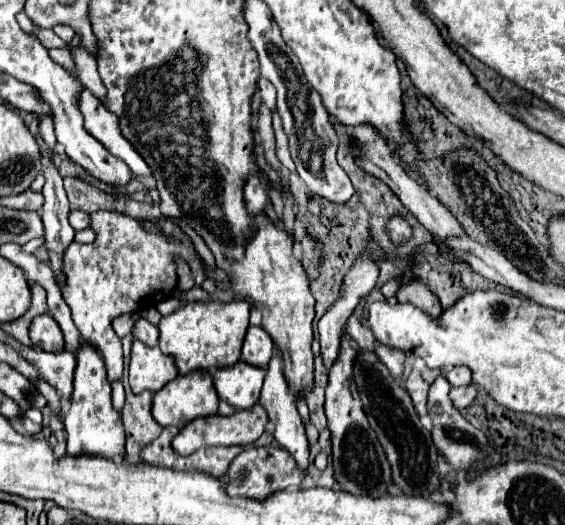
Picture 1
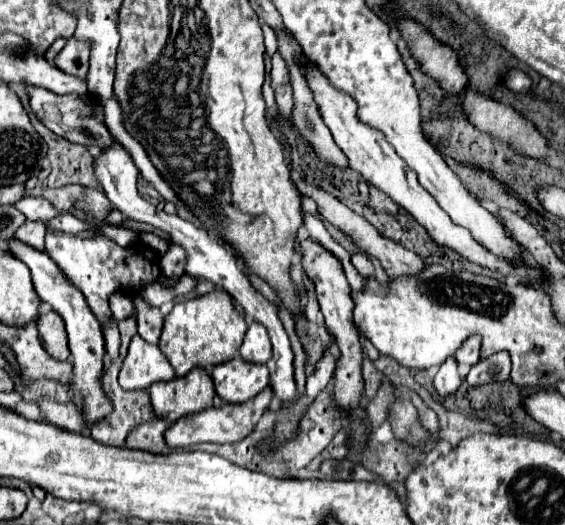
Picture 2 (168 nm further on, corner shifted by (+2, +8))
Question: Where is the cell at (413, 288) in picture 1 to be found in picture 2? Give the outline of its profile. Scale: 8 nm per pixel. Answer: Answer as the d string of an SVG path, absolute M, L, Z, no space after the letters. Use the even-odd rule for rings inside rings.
M300 178L300 180L298 180L298 188L300 188L300 192L302 192L304 196L310 196L310 198L318 204L318 210L320 210L322 218L326 218L330 224L334 224L334 226L336 226L338 230L342 230L346 236L350 236L350 238L354 240L354 244L356 244L362 252L366 252L366 254L370 254L370 256L378 258L380 266L386 270L386 274L388 274L390 278L402 276L404 272L406 272L406 274L420 272L420 270L424 268L424 262L420 260L420 256L418 256L418 254L414 254L414 252L406 250L404 246L400 246L400 244L392 242L390 238L384 238L384 236L382 236L382 234L380 234L380 232L378 232L372 224L368 224L368 220L364 220L362 216L356 216L356 212L352 212L348 206L340 204L340 200L336 200L336 196L332 196L330 192L324 192L324 190L322 190L322 188L318 188L318 186L308 184L304 178Z

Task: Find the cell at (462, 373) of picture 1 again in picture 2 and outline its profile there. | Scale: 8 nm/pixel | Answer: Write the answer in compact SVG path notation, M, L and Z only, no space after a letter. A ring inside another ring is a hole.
M470 336L470 340L464 340L462 348L456 350L454 356L456 356L458 364L474 366L480 360L480 336Z

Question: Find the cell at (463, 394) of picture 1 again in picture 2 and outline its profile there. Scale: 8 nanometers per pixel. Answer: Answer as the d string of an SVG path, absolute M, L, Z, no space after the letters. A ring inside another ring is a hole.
M498 352L474 364L466 376L466 382L470 386L480 386L480 384L488 384L494 380L504 382L508 380L508 376L510 376L510 356L508 352Z

